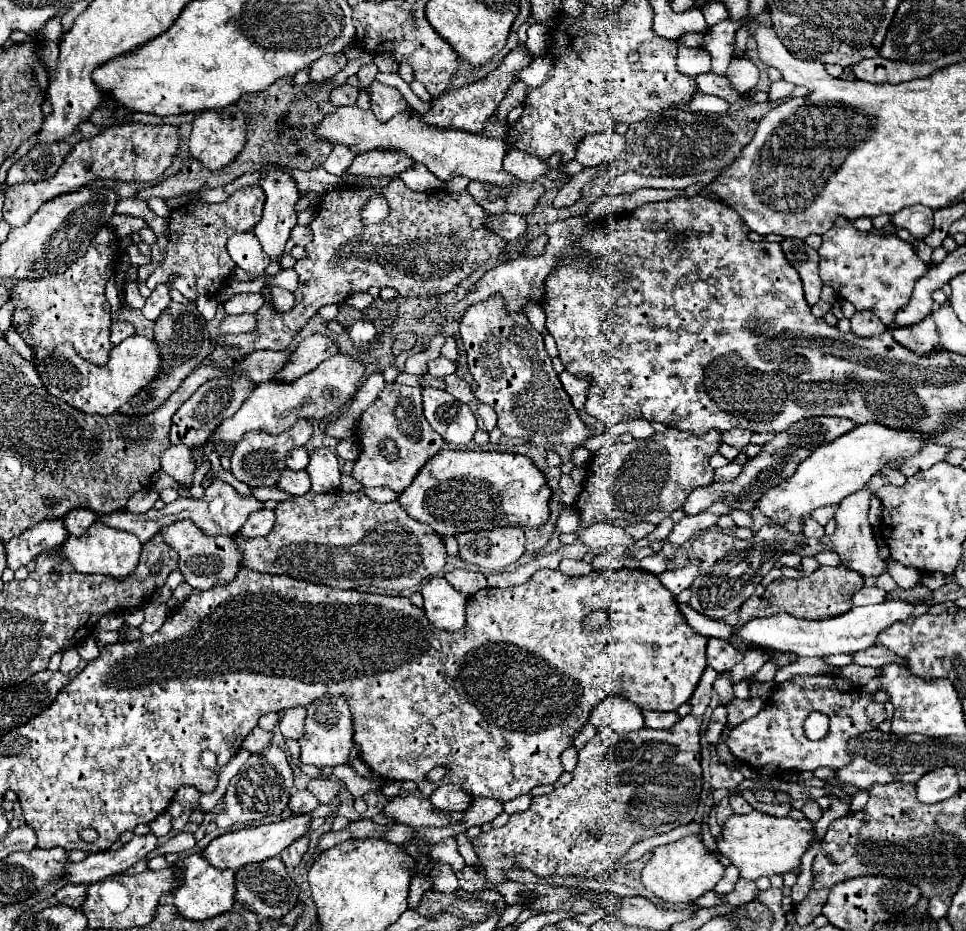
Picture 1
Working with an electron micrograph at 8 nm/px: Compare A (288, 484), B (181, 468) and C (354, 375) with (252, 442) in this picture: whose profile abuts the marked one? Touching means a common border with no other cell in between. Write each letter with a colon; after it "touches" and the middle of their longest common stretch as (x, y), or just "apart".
A: touches (280, 475)
B: apart
C: touches (269, 431)

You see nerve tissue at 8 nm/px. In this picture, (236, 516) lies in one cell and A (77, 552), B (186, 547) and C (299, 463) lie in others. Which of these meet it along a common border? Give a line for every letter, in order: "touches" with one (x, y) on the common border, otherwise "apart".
A: touches (121, 529)
B: touches (198, 526)
C: apart

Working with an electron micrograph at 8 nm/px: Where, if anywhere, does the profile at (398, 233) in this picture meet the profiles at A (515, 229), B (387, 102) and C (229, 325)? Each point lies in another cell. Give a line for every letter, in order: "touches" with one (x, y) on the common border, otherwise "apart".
A: touches (491, 230)
B: apart
C: touches (246, 332)

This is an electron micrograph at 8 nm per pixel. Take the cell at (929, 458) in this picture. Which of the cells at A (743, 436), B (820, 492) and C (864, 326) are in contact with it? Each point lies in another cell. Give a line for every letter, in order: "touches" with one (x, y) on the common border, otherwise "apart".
A: apart
B: touches (919, 452)
C: apart

